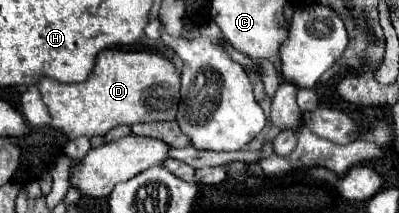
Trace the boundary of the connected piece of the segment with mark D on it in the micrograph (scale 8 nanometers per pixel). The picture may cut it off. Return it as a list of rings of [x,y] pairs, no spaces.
[[[108,48],[98,54],[96,66],[86,82],[82,84],[60,84],[54,78],[42,78],[38,84],[42,100],[48,104],[52,114],[52,128],[62,130],[68,138],[78,136],[102,136],[110,128],[120,124],[136,124],[136,122],[122,122],[122,120],[174,120],[180,100],[180,70],[174,66],[172,60],[164,58],[154,50],[118,50]]]

